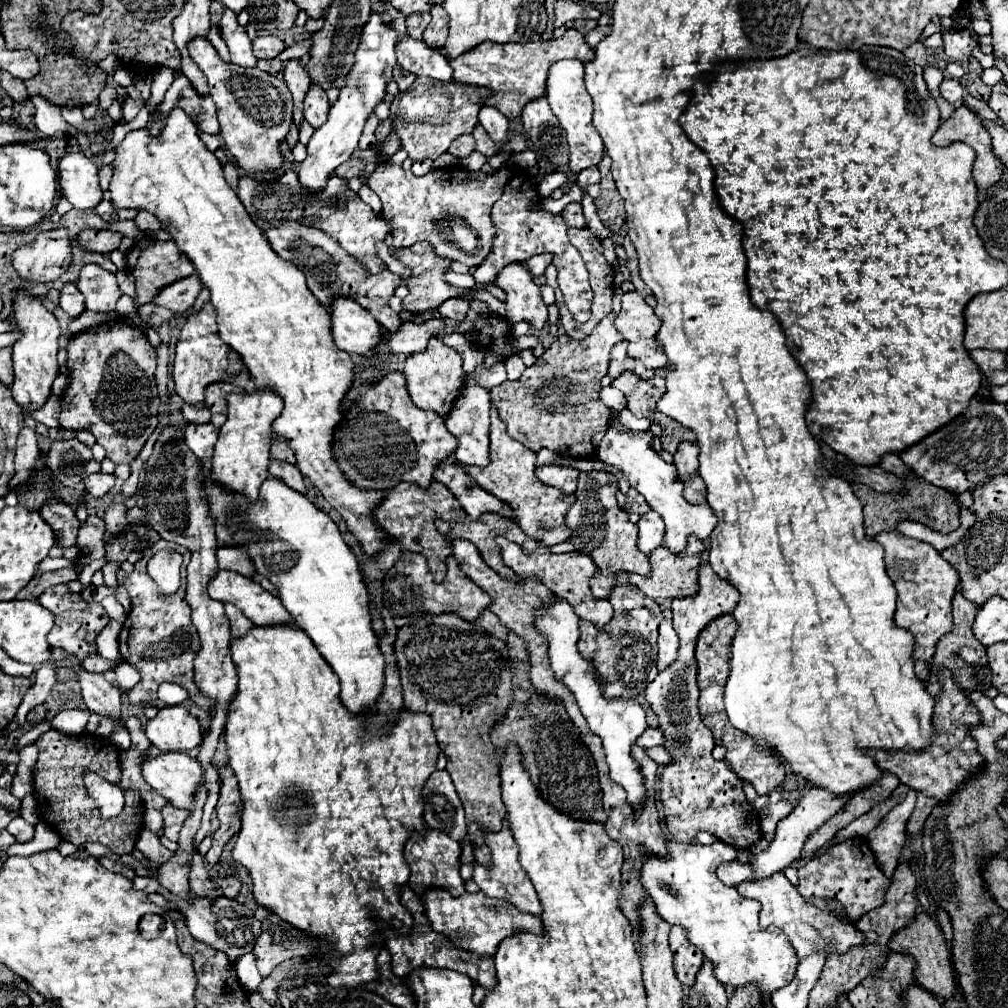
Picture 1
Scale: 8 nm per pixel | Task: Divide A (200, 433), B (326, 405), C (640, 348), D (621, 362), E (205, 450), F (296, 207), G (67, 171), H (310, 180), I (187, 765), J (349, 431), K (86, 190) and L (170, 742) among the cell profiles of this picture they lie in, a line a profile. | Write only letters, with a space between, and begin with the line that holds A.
A E
B
C
D
F
G K
H
I
J
L

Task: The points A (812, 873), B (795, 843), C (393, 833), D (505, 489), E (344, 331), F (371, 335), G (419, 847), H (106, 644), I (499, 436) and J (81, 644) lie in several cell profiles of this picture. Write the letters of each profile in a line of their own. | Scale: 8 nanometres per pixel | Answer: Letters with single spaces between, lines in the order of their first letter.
A
B
C
D I
E F
G
H
J

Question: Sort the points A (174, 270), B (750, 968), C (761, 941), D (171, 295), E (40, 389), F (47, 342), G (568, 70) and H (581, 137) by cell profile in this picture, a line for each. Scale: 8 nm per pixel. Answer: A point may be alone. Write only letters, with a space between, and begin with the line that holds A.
A
B C
D
E F
G H

